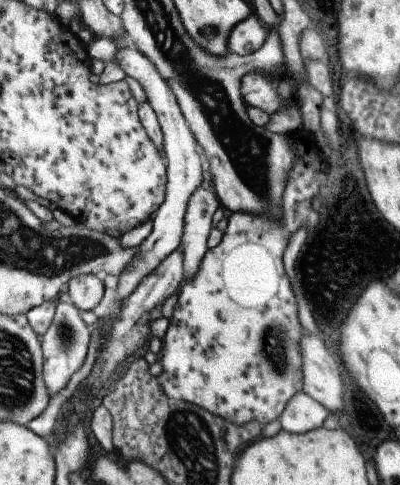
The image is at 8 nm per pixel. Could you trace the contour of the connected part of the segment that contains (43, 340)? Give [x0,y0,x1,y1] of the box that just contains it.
[39,302,89,399]

